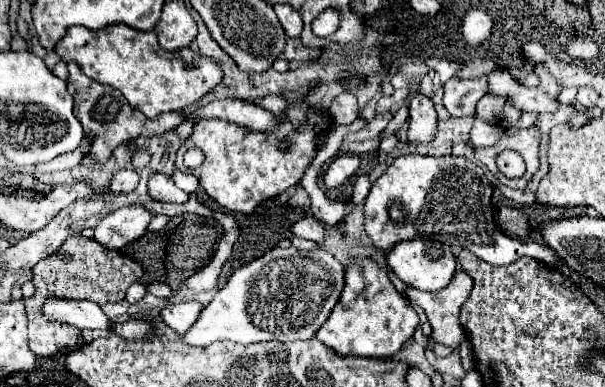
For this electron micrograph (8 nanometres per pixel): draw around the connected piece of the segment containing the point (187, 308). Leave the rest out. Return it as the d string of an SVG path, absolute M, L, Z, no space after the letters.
M200 301L176 303L162 311L162 321L182 335L182 333L186 333L186 329L190 329L190 325L194 325L194 321L198 319L198 313L202 313L202 309L204 309L204 305Z

